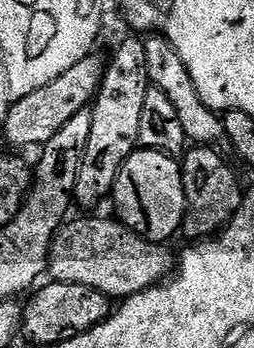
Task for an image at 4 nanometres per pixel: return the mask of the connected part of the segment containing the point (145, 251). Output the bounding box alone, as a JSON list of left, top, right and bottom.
[47,215,175,299]

